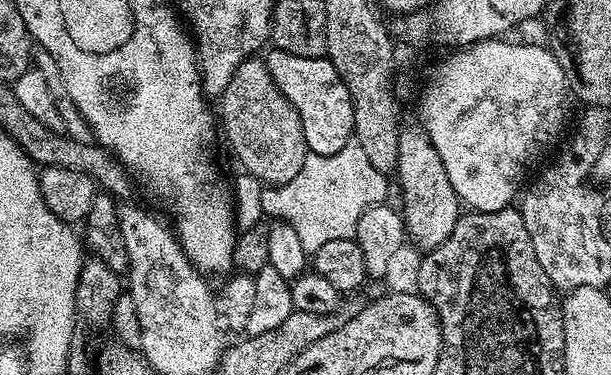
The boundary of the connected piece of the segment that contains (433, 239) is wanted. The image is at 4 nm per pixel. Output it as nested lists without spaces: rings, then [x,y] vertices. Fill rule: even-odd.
[[[404,126],[399,132],[397,176],[399,191],[403,194],[401,214],[406,238],[410,242],[412,239],[420,247],[420,252],[426,253],[444,243],[449,233],[453,233],[461,214],[461,200],[449,181],[449,173],[445,173],[437,149],[433,149],[431,138],[423,132],[422,126],[414,126]]]

